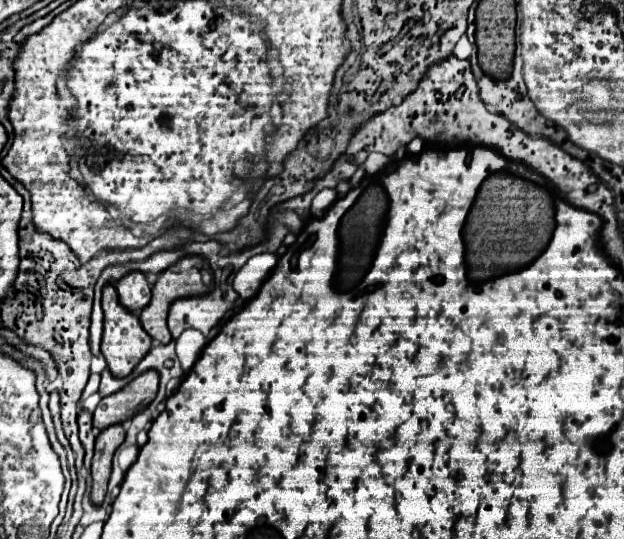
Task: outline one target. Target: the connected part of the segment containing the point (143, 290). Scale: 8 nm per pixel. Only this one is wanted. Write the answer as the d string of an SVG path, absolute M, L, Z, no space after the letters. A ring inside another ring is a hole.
M132 272L124 276L116 284L116 290L118 290L120 304L124 304L124 308L130 310L132 314L138 314L150 302L150 286L146 282L146 276L140 272Z

